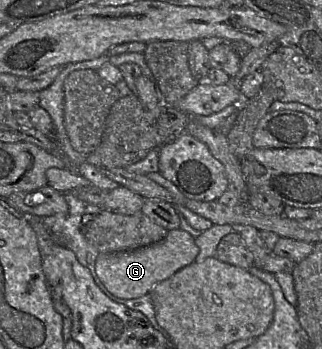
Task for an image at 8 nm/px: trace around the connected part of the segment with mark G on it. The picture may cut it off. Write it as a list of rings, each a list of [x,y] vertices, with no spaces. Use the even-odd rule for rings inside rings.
[[[182,229],[168,231],[160,242],[110,254],[99,254],[95,272],[107,290],[120,299],[135,299],[148,294],[159,282],[171,277],[178,270],[192,264],[199,253],[195,238]]]

